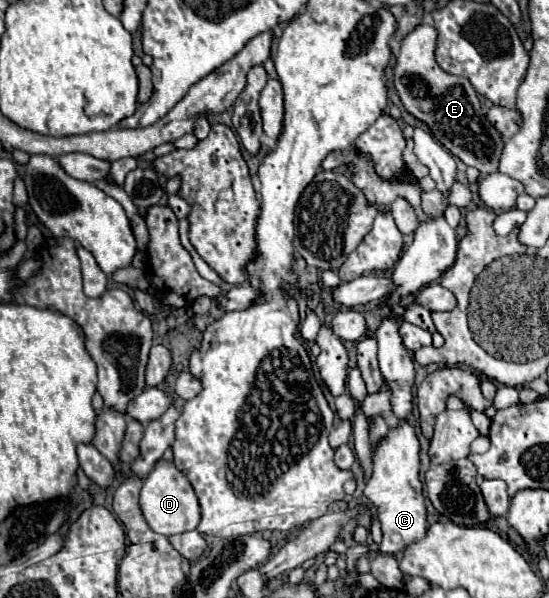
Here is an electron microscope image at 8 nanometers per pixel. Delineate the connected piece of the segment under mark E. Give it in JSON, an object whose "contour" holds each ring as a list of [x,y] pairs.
{"contour":[[[419,25],[401,43],[401,53],[393,71],[395,89],[411,115],[423,121],[433,137],[445,145],[465,165],[479,169],[481,175],[497,173],[501,151],[505,147],[503,135],[485,119],[479,97],[473,85],[463,75],[449,75],[441,71],[437,59],[437,29],[431,25]]]}

